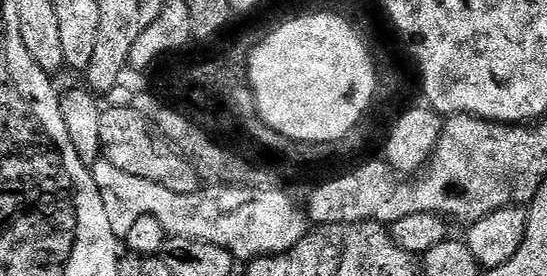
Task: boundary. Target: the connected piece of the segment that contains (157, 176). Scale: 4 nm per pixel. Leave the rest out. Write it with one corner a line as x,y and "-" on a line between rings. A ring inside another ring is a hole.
127,104
117,109
104,109
102,124
102,147
100,152
103,160
114,163
121,171
129,175
138,175
138,179
150,179
150,183
162,183
162,187
170,187
170,191
194,193
201,188
201,182
194,167
179,153
177,147
167,141
147,121
145,115
132,109

